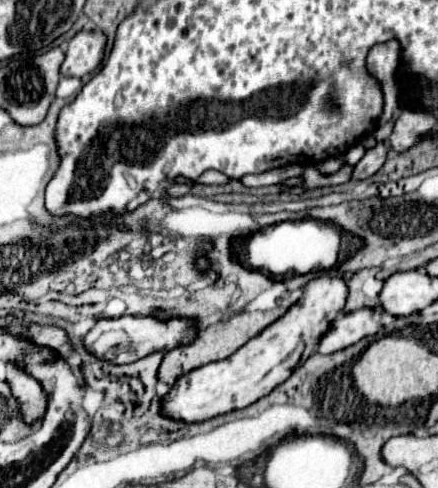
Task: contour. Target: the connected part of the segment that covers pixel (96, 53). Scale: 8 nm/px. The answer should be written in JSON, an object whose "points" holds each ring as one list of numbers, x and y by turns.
{"points":[[78,31,66,49,60,73,66,77,84,77,98,69,108,37,102,31]]}

